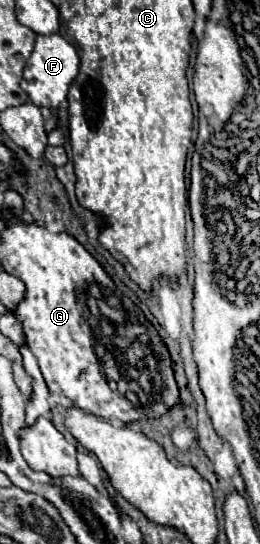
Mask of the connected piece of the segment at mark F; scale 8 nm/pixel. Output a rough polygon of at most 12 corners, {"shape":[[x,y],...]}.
{"shape":[[60,34],[38,36],[20,86],[56,110],[78,74],[78,50]]}

